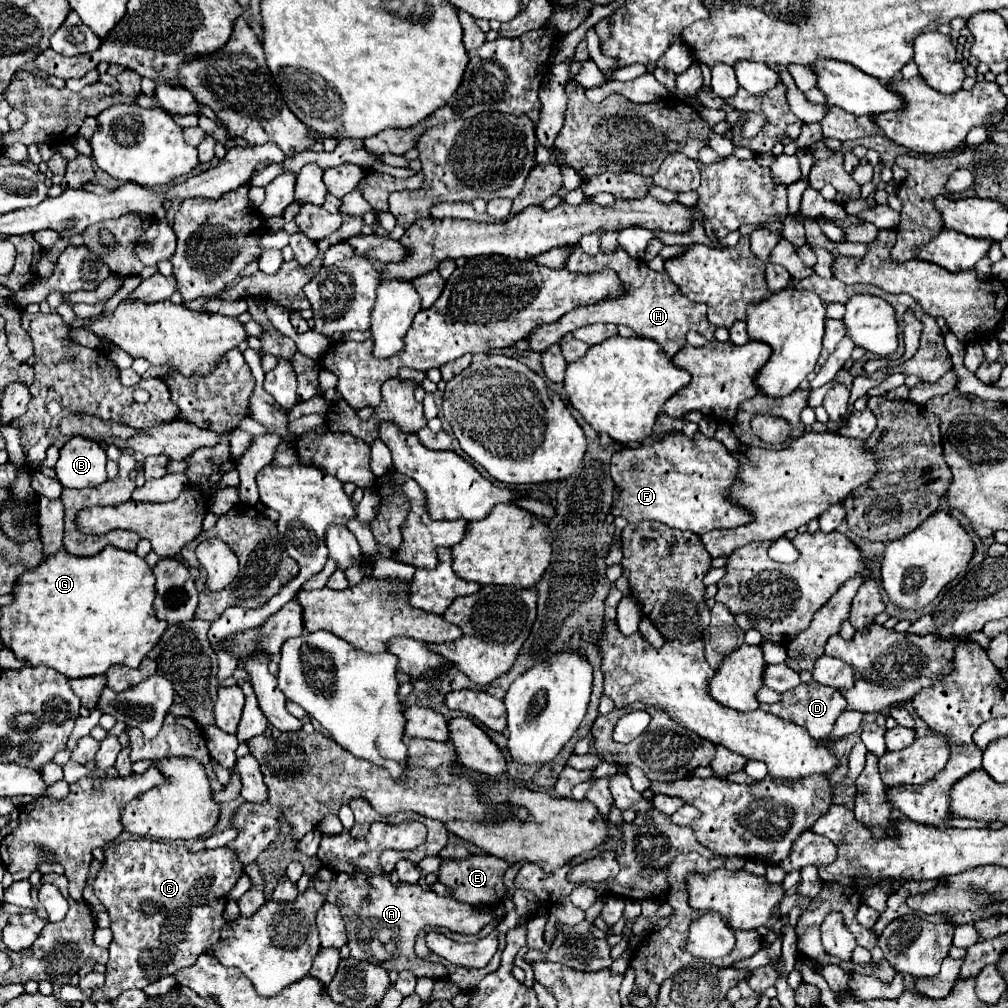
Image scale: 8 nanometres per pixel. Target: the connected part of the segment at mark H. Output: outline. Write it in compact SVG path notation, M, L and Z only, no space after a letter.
M576 244L572 248L572 254L570 254L566 266L572 272L586 272L586 274L602 270L602 268L612 268L620 274L620 280L624 282L626 292L618 300L606 300L606 302L600 302L600 304L594 304L594 306L576 308L576 310L564 314L554 324L538 326L530 334L530 346L532 346L534 352L546 352L552 344L558 344L564 334L574 332L576 328L582 328L582 326L588 326L588 324L596 324L596 322L626 324L636 334L656 340L664 348L666 356L670 356L670 358L676 356L686 346L686 332L688 330L696 330L706 340L714 340L716 328L712 328L712 324L708 324L708 320L706 320L706 304L696 304L696 302L690 302L688 298L684 298L680 294L680 290L670 282L666 272L650 270L646 266L646 262L628 256L628 252L624 252L624 248L618 246L614 252L598 252L596 256L588 256L580 248L580 244Z

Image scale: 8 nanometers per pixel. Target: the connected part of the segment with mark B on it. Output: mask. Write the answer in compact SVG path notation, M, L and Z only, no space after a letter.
M72 436L56 462L56 476L64 488L94 488L106 480L106 450L84 436Z

